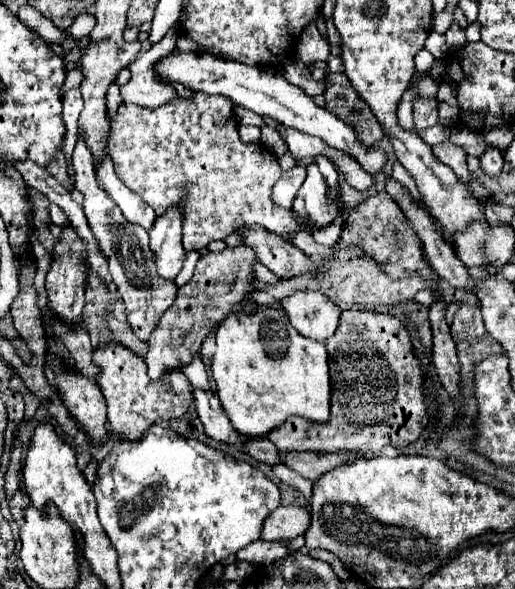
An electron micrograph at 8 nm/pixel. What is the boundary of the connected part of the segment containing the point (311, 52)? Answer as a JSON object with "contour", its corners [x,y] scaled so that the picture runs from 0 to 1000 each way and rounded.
{"contour":[[[598,39],[579,66],[579,97],[590,110],[606,110],[614,104],[633,104],[641,93],[637,70],[621,59],[610,39]]]}

